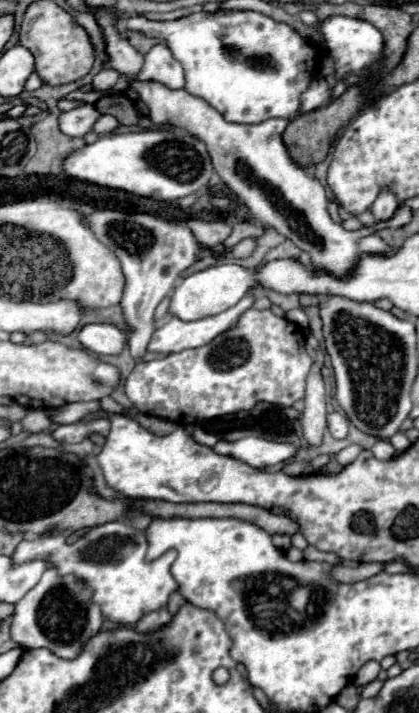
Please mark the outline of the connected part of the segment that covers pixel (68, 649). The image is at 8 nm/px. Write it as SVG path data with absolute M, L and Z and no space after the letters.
M48 568L40 582L16 604L10 638L22 648L48 648L54 656L74 660L82 652L84 644L96 636L102 628L102 614L96 604L90 602L90 592L72 576L58 578L54 568Z

